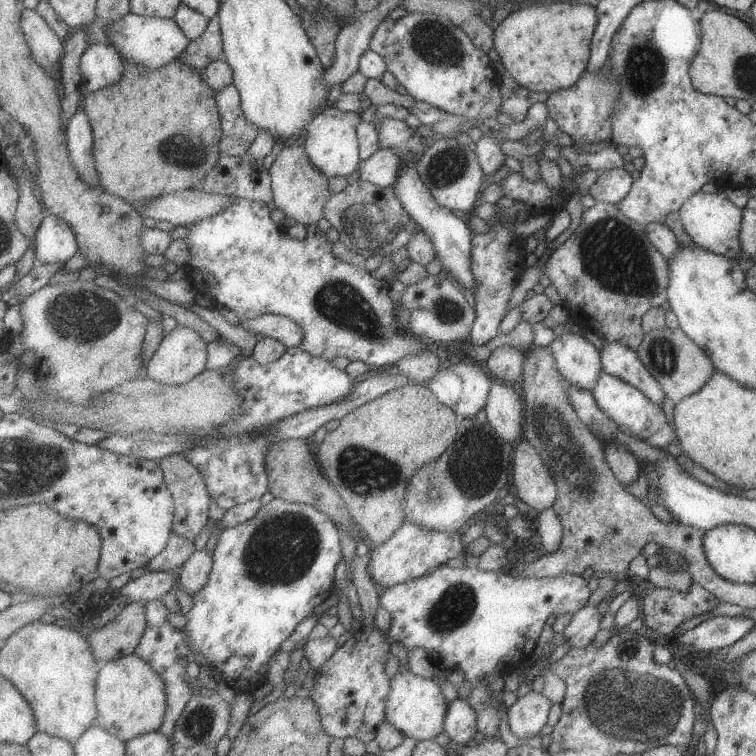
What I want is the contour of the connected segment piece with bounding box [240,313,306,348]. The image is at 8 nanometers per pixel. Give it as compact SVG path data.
M269 313L260 319L251 319L240 325L250 332L255 332L259 339L263 336L271 337L284 342L288 348L303 347L306 341L306 330L302 324L285 315Z

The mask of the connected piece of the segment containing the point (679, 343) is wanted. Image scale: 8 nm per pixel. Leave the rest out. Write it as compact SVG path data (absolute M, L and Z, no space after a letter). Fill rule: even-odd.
M680 328L659 329L645 332L643 342L637 350L640 361L649 374L659 383L664 395L675 403L695 394L710 380L716 371L712 360Z

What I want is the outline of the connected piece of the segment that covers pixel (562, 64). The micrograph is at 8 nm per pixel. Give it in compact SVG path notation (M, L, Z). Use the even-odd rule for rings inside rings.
M540 1L512 12L496 29L495 47L516 81L533 92L572 87L587 71L591 41L598 25L597 11L588 4Z

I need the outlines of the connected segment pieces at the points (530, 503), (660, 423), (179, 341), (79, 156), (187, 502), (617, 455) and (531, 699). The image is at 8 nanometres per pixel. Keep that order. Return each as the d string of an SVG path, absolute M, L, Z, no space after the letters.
M526 440L516 448L514 458L514 493L518 500L540 515L554 506L558 499L558 486L540 452Z
M603 370L598 376L592 395L599 408L615 424L618 424L620 428L631 435L636 435L640 439L646 439L649 444L660 449L667 449L672 442L678 439L677 431L667 422L663 408L652 402L650 398L647 398L638 388L631 386L628 382L611 376Z
M179 325L165 337L163 344L157 351L156 356L148 365L149 377L167 383L168 385L182 385L192 382L201 376L209 362L210 342L195 329Z
M82 106L68 126L68 149L71 150L71 158L75 162L75 168L79 170L80 177L83 177L91 188L100 189L102 180L97 168L94 146L96 136L92 128L87 109Z
M182 453L172 454L160 464L163 466L167 484L175 497L177 507L175 533L194 541L200 536L200 532L206 528L206 524L210 522L210 506L213 505L205 477L200 468L189 462Z
M614 442L602 444L609 468L620 484L626 488L638 480L641 469L636 458L625 447Z
M530 690L509 709L509 723L520 738L535 737L545 724L553 703L543 693Z

